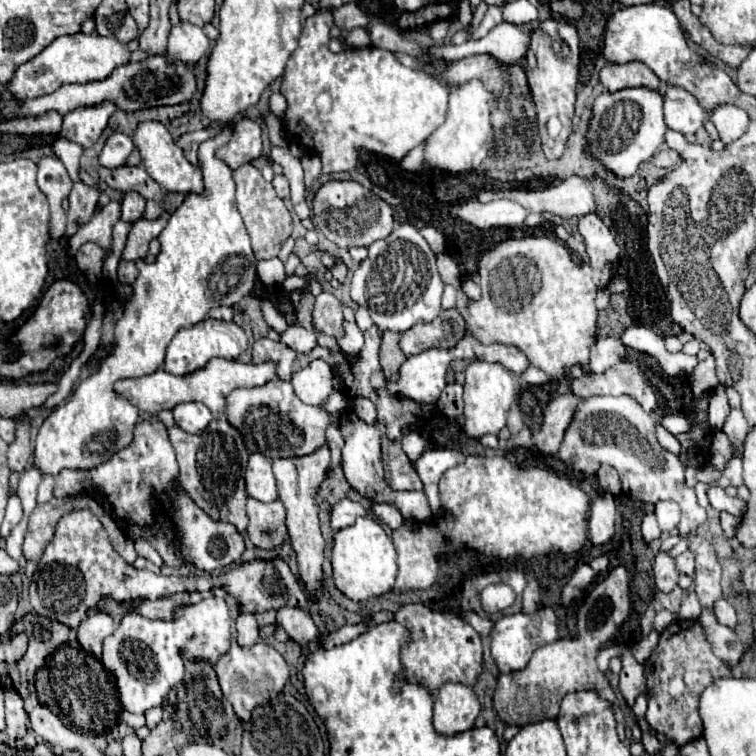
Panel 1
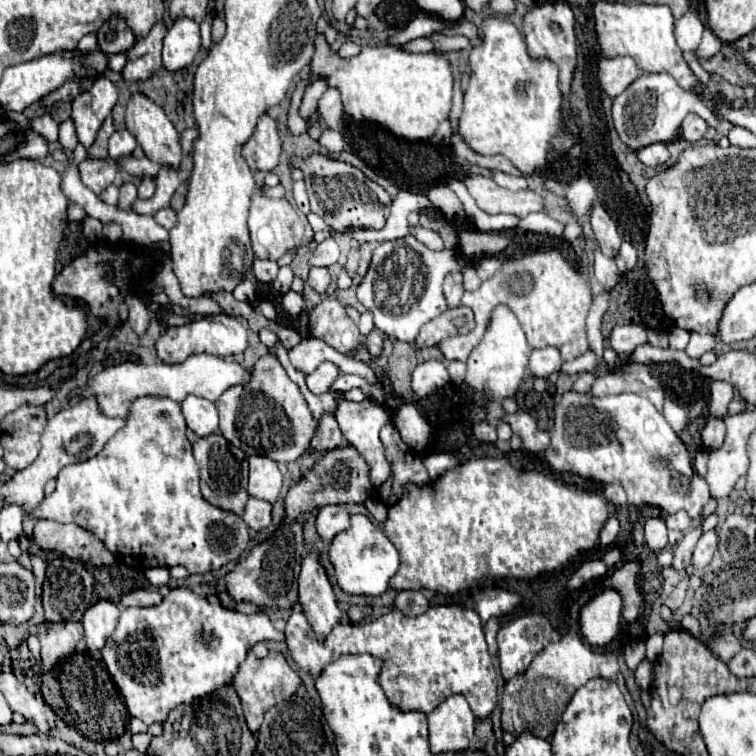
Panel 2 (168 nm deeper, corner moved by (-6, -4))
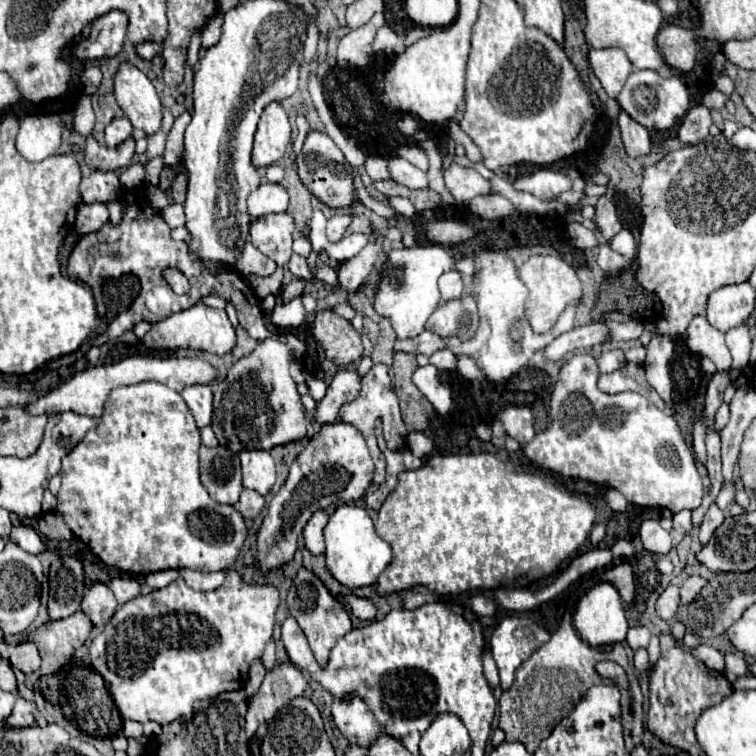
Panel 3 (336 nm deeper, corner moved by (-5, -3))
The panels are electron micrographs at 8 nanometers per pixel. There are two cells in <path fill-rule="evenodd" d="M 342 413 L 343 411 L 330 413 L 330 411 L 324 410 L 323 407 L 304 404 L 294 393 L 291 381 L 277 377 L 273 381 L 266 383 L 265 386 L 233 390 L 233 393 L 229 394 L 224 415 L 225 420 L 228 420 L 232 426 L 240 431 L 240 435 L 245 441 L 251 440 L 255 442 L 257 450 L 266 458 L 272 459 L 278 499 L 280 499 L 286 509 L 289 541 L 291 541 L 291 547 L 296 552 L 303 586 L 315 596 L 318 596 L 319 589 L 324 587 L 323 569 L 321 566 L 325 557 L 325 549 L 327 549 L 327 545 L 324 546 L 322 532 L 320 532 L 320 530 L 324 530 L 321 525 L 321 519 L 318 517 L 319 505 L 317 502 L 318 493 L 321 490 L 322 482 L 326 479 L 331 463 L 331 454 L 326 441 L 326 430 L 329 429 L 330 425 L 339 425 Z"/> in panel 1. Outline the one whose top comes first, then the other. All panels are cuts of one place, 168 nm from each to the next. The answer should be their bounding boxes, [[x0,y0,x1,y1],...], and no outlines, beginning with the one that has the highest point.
[[224,377,342,460],[272,446,331,596]]

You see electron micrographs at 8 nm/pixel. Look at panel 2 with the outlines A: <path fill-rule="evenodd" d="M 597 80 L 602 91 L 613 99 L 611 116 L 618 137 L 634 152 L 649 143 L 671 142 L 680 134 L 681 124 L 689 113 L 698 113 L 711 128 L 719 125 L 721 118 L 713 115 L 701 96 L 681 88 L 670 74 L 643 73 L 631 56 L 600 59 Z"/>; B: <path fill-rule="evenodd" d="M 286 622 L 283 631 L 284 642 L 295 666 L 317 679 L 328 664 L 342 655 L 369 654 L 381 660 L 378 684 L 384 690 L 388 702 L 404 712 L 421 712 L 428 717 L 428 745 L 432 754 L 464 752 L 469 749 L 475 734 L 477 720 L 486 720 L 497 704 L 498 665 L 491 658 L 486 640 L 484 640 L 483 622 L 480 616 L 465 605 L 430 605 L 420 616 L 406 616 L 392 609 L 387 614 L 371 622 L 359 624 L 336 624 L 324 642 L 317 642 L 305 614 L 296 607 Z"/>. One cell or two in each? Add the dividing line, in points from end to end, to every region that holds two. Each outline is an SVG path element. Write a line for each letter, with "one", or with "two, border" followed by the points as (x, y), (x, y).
A: two, border (643, 73), (628, 85), (613, 99)
B: two, border (426, 714), (446, 697), (459, 693), (465, 699), (471, 712), (477, 719)

